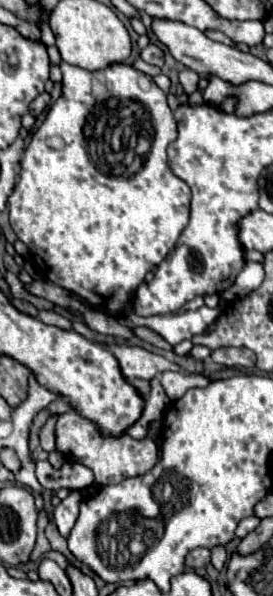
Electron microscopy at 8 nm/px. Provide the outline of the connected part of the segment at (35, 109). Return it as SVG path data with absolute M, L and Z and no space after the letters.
M43 91L43 93L31 103L31 115L33 115L33 117L39 117L39 115L47 109L49 103L51 103L51 93Z

